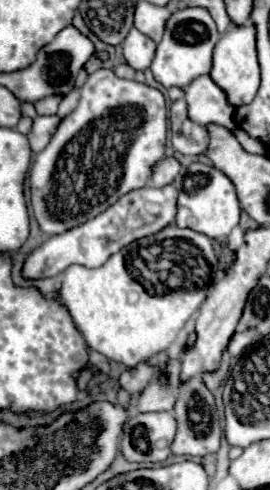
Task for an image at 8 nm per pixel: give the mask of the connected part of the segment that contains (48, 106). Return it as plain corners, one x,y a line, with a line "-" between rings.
48,95
48,97
40,99
40,101
36,101
34,107
36,107
38,115
52,115
52,113
56,113
60,101
62,101
60,95

